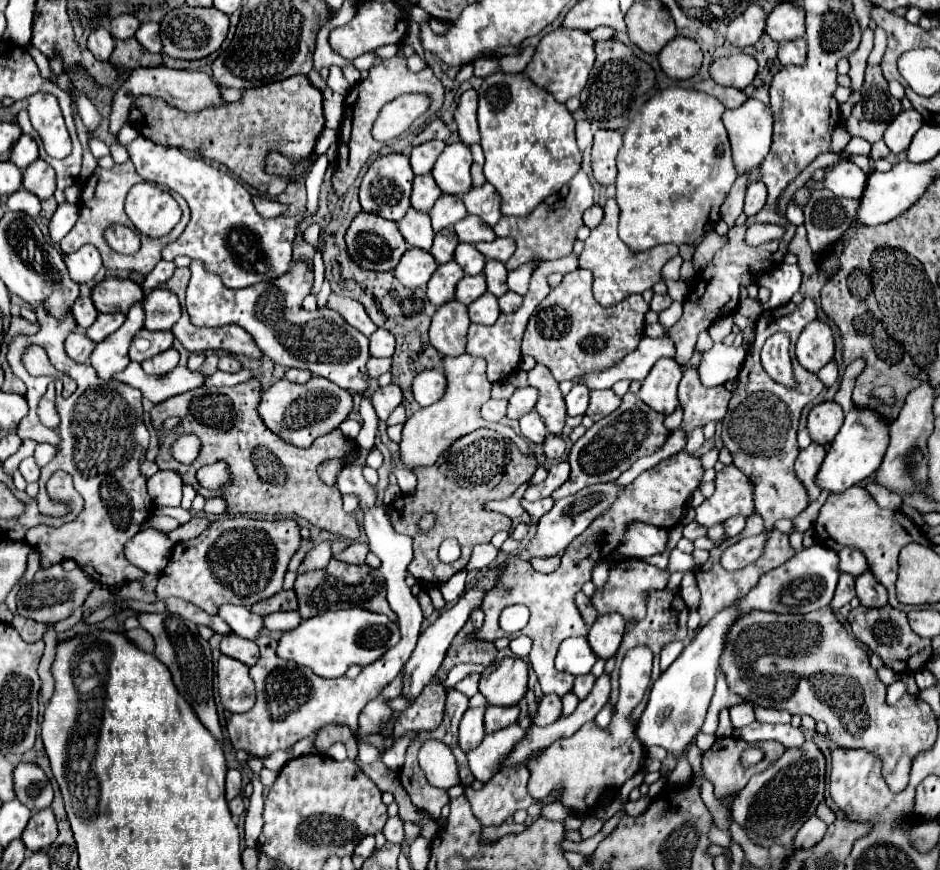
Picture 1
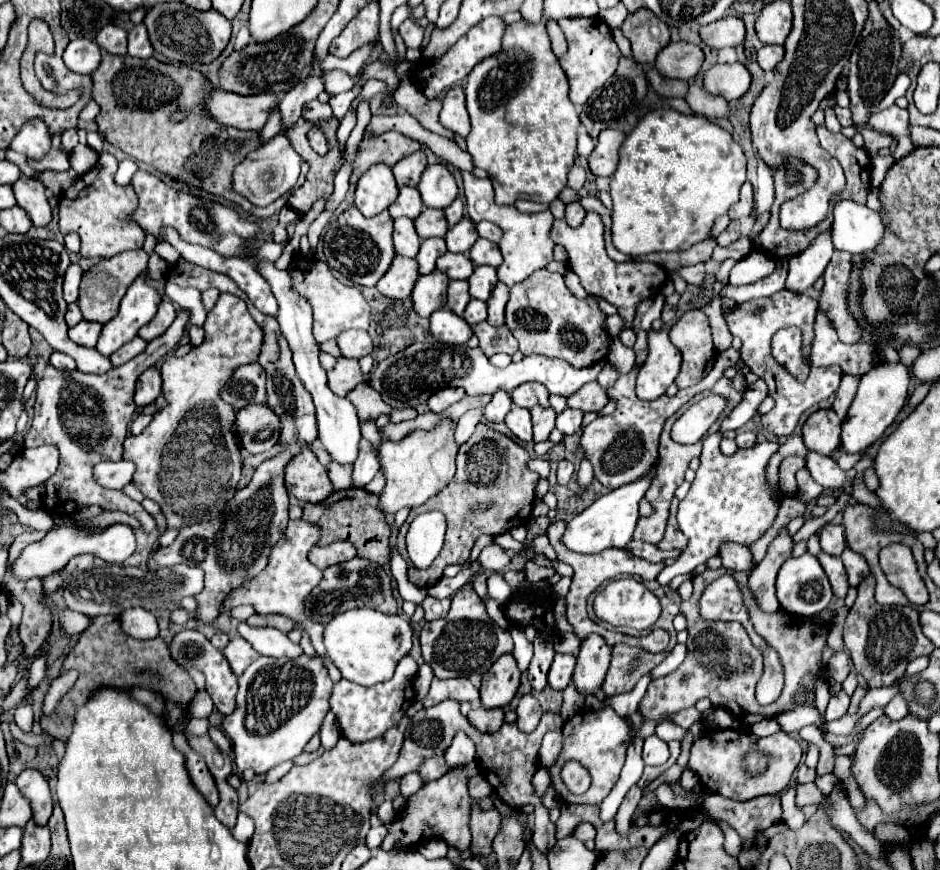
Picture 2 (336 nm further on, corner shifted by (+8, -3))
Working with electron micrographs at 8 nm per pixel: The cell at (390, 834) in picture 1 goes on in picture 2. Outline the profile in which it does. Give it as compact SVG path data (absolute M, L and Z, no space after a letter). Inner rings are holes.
M385 826L371 828L371 830L367 832L367 840L365 840L367 848L369 848L369 850L379 848L379 846L381 846L381 842L383 842L383 838L385 838L385 834L387 834L387 828L385 828Z

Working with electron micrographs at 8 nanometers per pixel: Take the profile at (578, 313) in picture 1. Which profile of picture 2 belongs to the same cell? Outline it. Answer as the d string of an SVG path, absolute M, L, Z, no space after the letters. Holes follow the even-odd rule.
M541 268L539 272L533 272L527 280L515 284L509 290L509 302L505 308L505 324L509 326L511 334L519 340L519 350L525 356L527 354L541 354L547 358L561 358L561 360L569 362L573 368L587 368L607 356L609 334L603 326L603 320L605 320L605 316L593 298L591 300L575 298L567 290L563 276L557 272L549 272L545 268Z

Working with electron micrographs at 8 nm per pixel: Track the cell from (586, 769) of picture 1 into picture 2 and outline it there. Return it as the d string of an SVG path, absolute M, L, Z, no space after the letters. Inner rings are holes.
M603 708L599 712L581 710L571 720L565 722L563 742L565 742L565 746L563 746L563 756L559 756L559 764L555 764L555 768L549 768L549 774L551 774L551 780L555 782L555 790L557 790L559 798L569 802L569 804L601 804L603 798L615 786L619 772L625 764L625 750L631 742L631 734L629 734L629 728L625 724L625 718L621 718L613 708ZM569 760L579 762L591 774L591 788L581 796L571 794L561 780L561 768Z

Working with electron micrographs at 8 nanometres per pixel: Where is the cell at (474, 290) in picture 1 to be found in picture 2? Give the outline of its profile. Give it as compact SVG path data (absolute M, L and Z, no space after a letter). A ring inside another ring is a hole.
M451 280L449 282L449 298L447 298L447 308L453 310L457 316L463 316L467 302L471 300L469 296L469 284L465 280Z

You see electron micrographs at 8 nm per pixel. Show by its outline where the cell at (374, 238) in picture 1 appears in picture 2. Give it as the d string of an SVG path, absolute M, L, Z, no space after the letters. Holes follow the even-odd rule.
M355 206L347 208L333 224L329 224L323 238L323 250L329 268L341 272L353 284L375 286L377 280L387 272L391 260L395 258L391 234L393 234L393 218L389 216L387 210L367 218Z

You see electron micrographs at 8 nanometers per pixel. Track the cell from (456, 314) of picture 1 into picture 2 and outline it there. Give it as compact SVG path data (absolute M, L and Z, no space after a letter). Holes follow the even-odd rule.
M449 308L433 312L429 320L431 320L431 334L437 342L467 344L467 340L473 336L471 326L461 316L455 316Z

